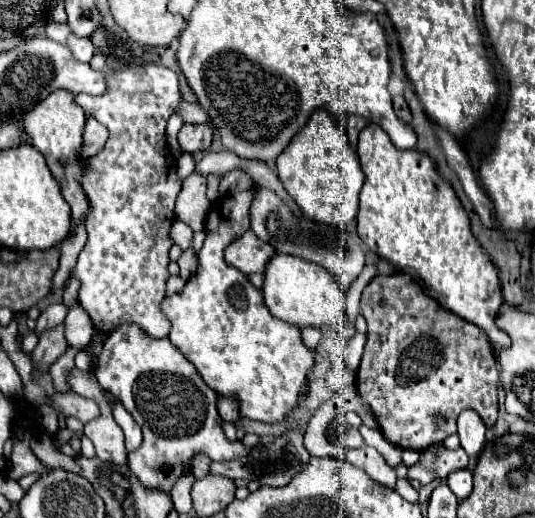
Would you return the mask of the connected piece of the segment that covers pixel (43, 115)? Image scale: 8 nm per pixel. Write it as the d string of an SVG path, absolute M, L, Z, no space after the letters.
M53 91L47 99L37 103L33 111L29 111L23 119L25 133L31 139L31 145L45 155L45 161L61 185L61 193L65 201L71 205L73 211L73 229L79 219L83 219L89 211L89 201L81 189L81 175L83 175L83 165L85 161L79 161L79 147L81 147L81 135L83 135L83 125L85 125L85 113L81 107L75 103L75 95L69 95L69 91Z

